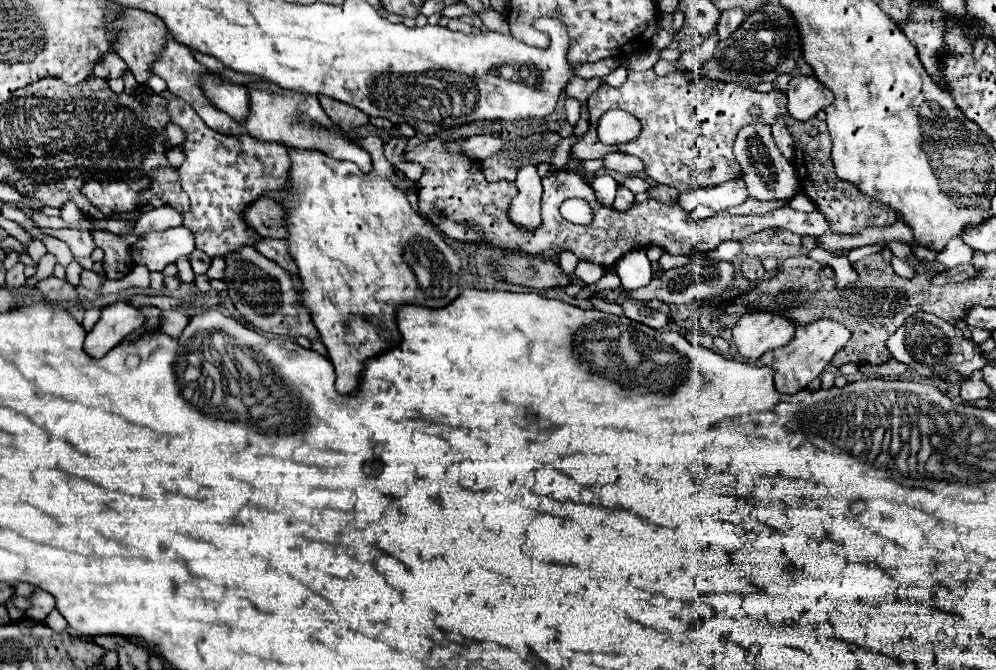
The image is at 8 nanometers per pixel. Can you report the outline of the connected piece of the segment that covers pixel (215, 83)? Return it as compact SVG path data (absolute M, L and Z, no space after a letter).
M218 72L202 74L200 82L202 82L202 92L206 94L206 98L214 108L226 112L236 122L242 122L248 118L250 92L244 84L236 84Z

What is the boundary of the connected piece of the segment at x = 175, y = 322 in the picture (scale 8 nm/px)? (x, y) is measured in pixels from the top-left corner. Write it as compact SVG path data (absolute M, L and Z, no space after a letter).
M174 308L174 310L164 310L162 312L162 332L170 334L170 336L180 336L180 332L184 330L184 326L188 324L188 316L184 316L184 312L180 308Z

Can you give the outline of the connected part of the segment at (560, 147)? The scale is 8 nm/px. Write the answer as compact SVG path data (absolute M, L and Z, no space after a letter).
M564 138L560 140L554 150L552 150L552 158L550 158L550 166L562 170L570 160L570 138Z

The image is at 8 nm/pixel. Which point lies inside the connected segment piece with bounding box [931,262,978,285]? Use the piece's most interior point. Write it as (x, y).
(963, 272)

